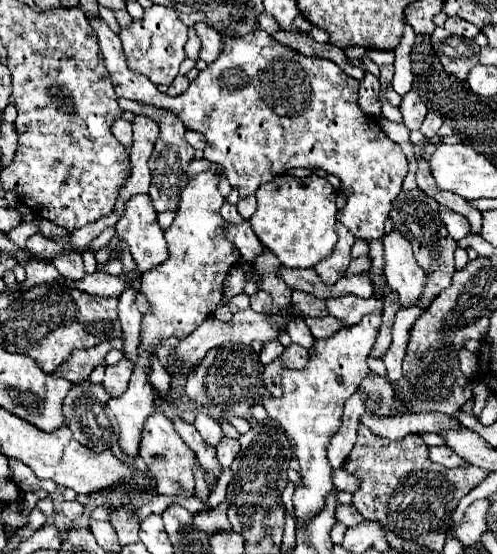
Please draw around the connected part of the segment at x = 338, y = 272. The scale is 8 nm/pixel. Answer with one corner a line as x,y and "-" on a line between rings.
340,222
336,224
336,234
338,234
338,242
332,250
332,254
324,260
320,260
320,264
314,266
314,270
318,272
320,278
324,278
326,282
336,282
344,276
352,256
350,256
350,250
354,246
354,236
352,232
348,232
348,228
344,228

